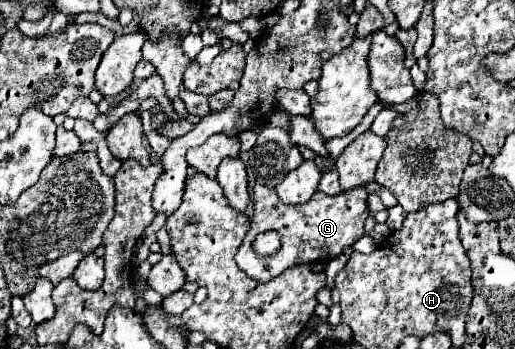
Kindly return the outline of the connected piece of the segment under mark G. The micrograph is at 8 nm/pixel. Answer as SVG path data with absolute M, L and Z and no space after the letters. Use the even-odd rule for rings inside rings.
M255 185L253 203L255 203L255 215L251 217L251 229L247 237L243 239L243 245L239 247L239 253L235 255L237 265L255 281L271 281L279 277L285 269L299 265L299 263L327 263L341 255L341 251L349 245L353 245L357 239L365 235L365 219L369 215L367 209L367 189L357 187L351 191L343 191L339 195L325 195L315 193L311 201L303 205L285 205L277 197L275 189L265 185ZM265 231L277 231L281 237L281 249L273 255L261 257L253 251L253 241L259 233Z

